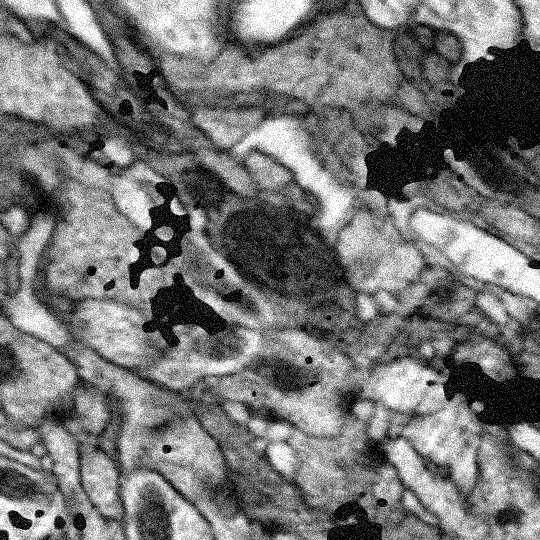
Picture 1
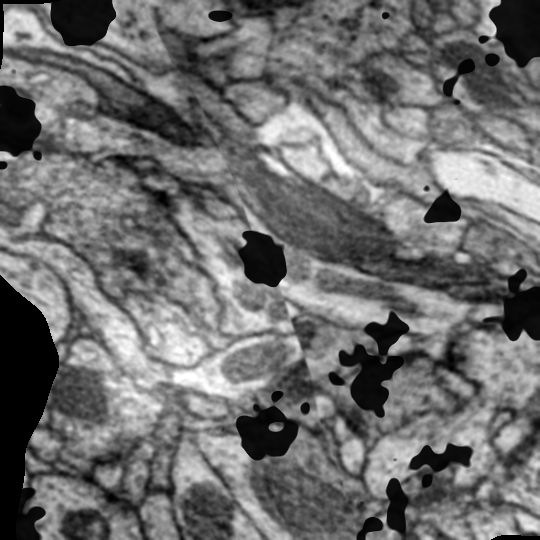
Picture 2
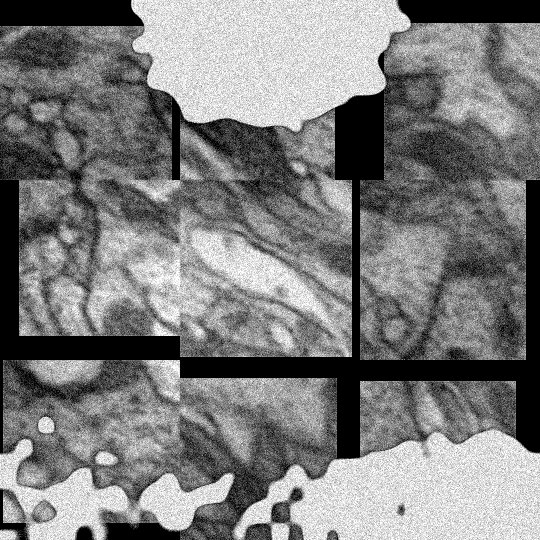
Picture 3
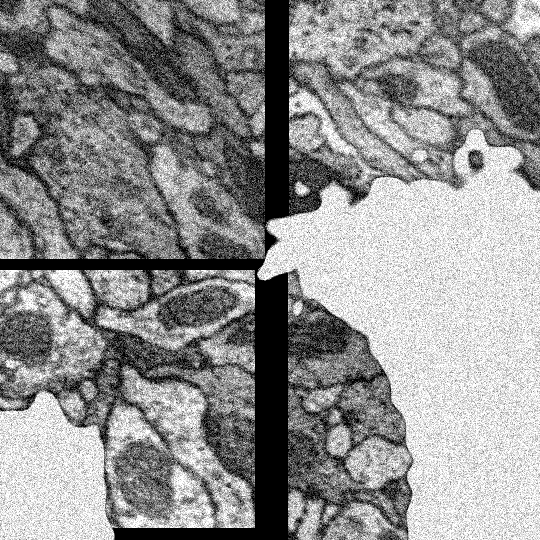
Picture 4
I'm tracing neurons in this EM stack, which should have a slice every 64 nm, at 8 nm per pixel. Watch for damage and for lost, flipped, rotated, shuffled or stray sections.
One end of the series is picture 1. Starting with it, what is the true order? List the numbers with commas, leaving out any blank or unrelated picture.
1, 3, 4, 2

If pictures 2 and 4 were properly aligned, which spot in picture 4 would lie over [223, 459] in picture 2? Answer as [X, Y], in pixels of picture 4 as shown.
[160, 411]

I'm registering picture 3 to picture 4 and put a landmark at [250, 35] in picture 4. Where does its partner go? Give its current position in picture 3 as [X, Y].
[14, 418]

